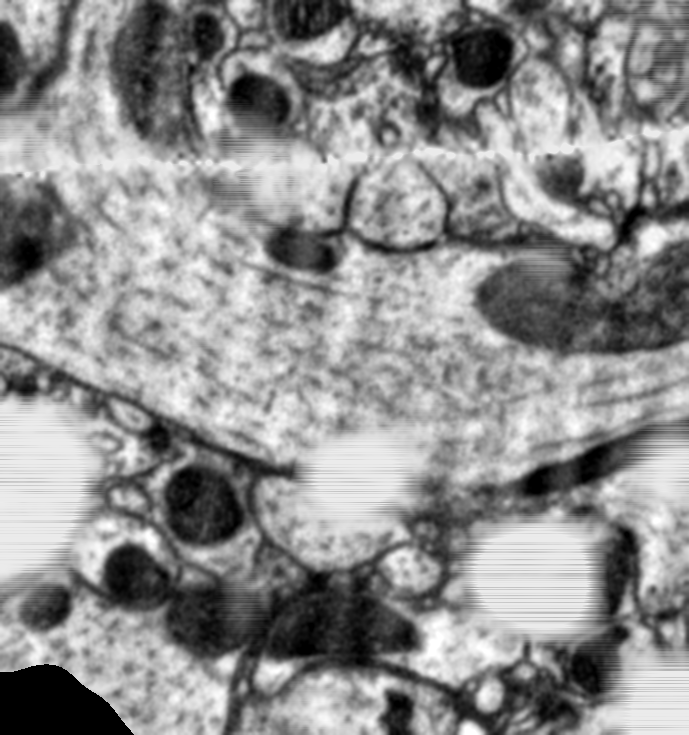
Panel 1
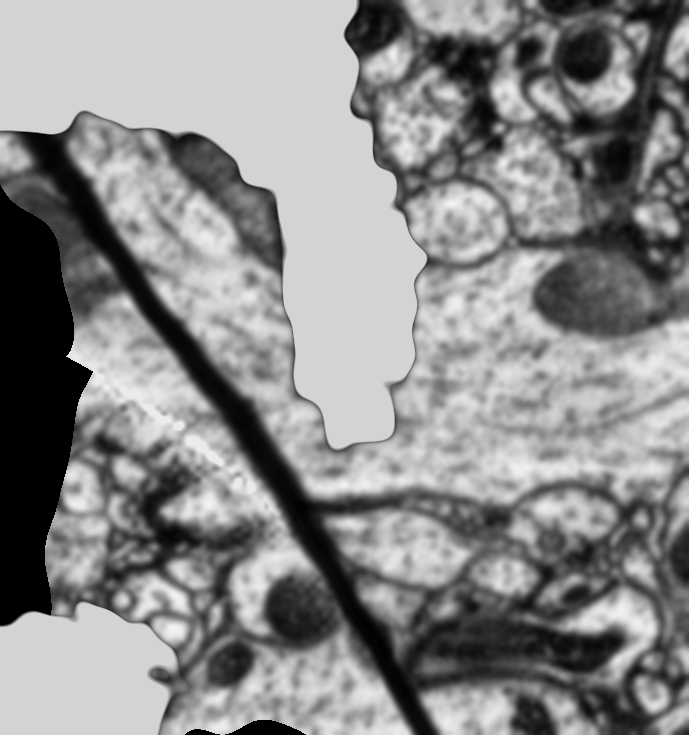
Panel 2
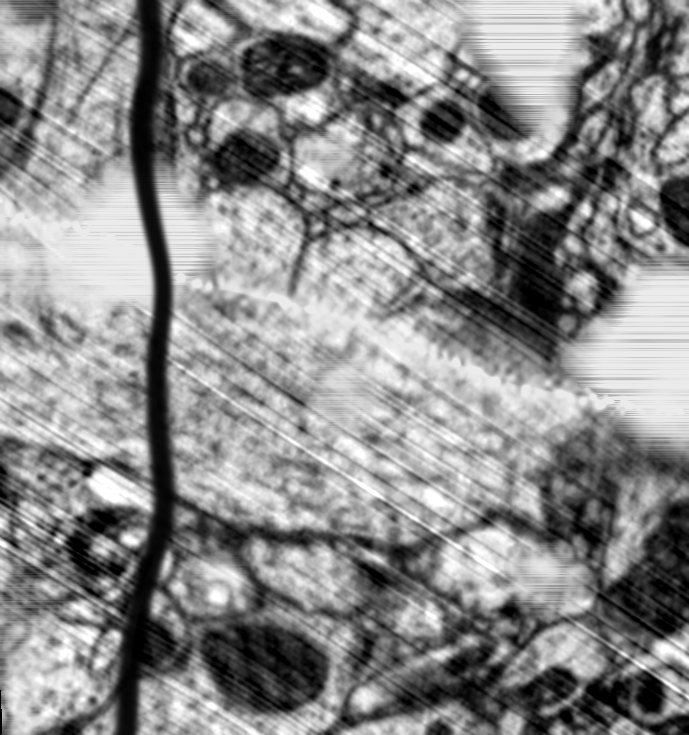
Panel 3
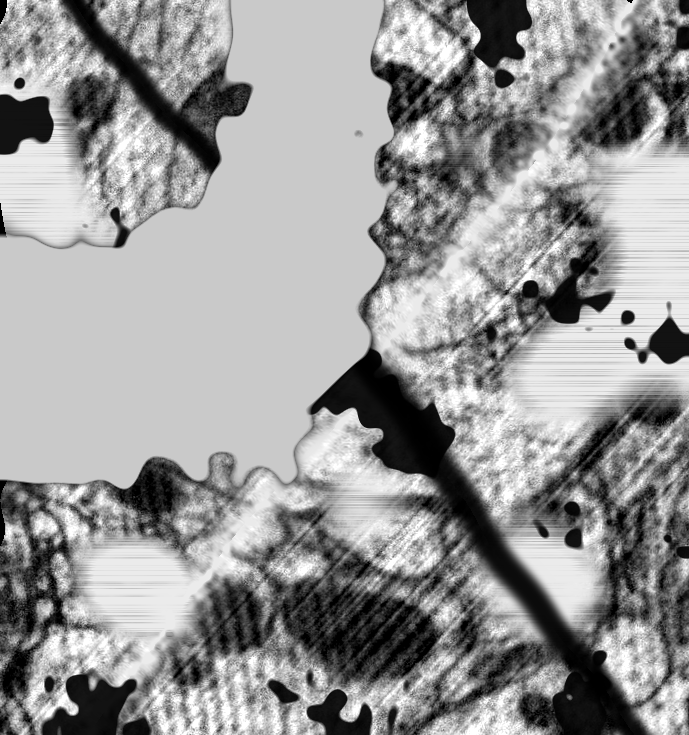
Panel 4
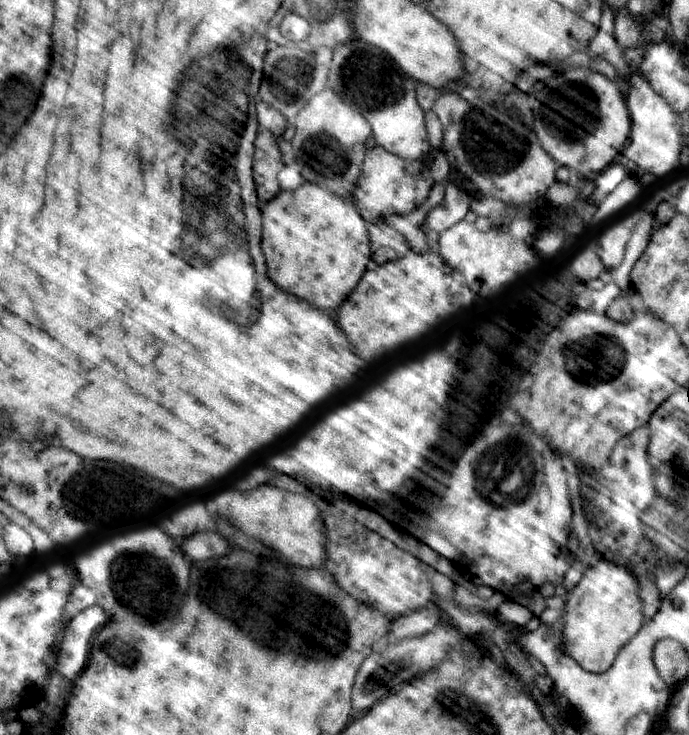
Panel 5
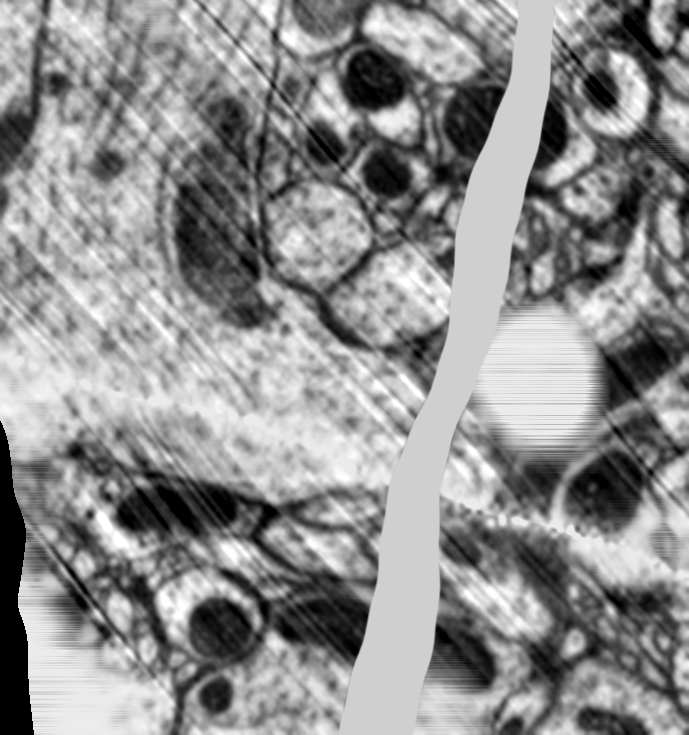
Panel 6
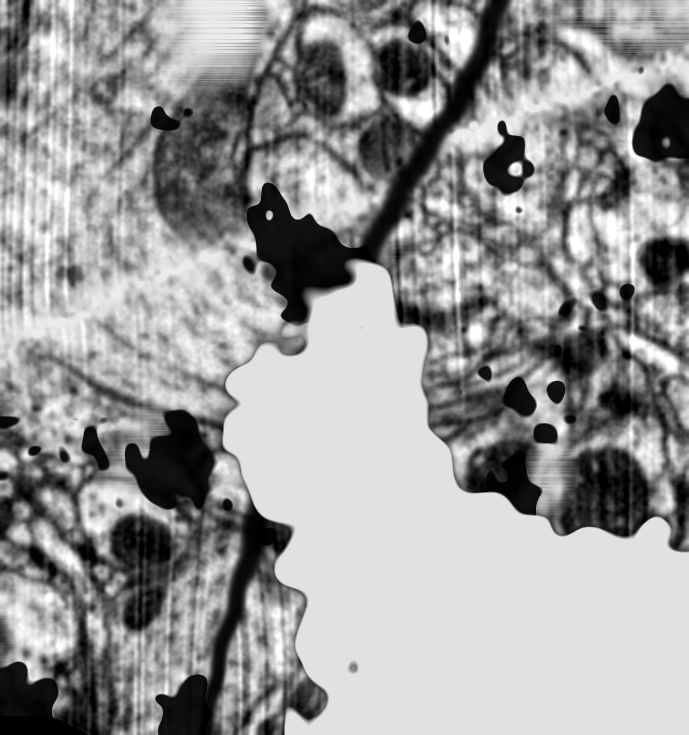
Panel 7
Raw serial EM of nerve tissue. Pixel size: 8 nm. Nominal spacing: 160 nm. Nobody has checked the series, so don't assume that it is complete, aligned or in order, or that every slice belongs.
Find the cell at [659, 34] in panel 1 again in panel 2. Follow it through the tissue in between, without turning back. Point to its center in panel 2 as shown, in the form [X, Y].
[672, 62]

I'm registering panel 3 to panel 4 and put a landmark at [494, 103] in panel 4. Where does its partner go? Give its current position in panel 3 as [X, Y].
[409, 72]

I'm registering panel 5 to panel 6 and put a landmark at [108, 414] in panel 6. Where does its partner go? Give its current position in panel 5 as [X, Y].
[57, 391]

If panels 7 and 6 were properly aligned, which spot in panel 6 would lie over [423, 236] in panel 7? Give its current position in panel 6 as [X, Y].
[526, 278]

